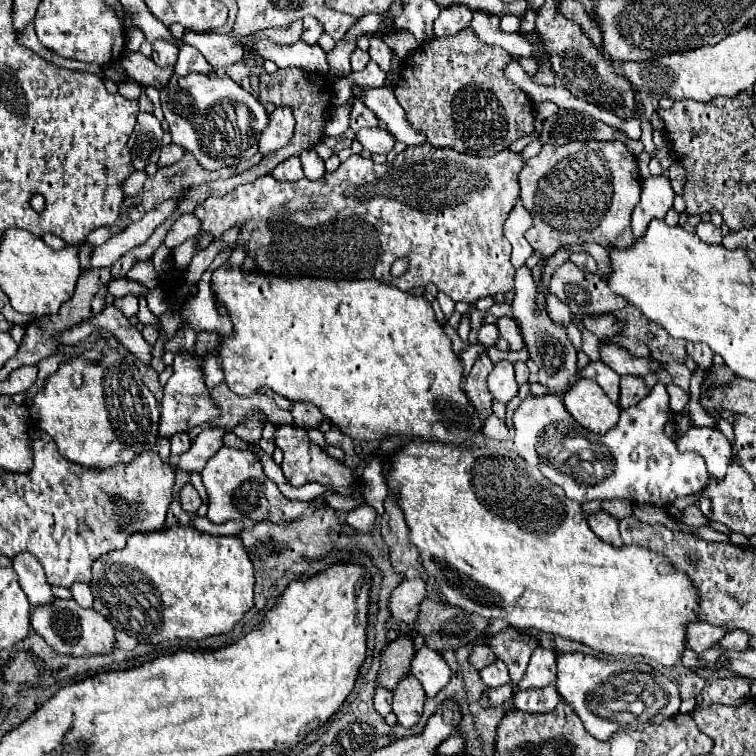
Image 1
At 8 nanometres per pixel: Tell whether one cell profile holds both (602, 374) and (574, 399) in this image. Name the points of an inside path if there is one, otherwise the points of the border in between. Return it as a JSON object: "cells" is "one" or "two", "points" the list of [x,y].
{"cells":"two","points":[[582,378],[595,381],[604,389],[610,401],[619,405]]}

